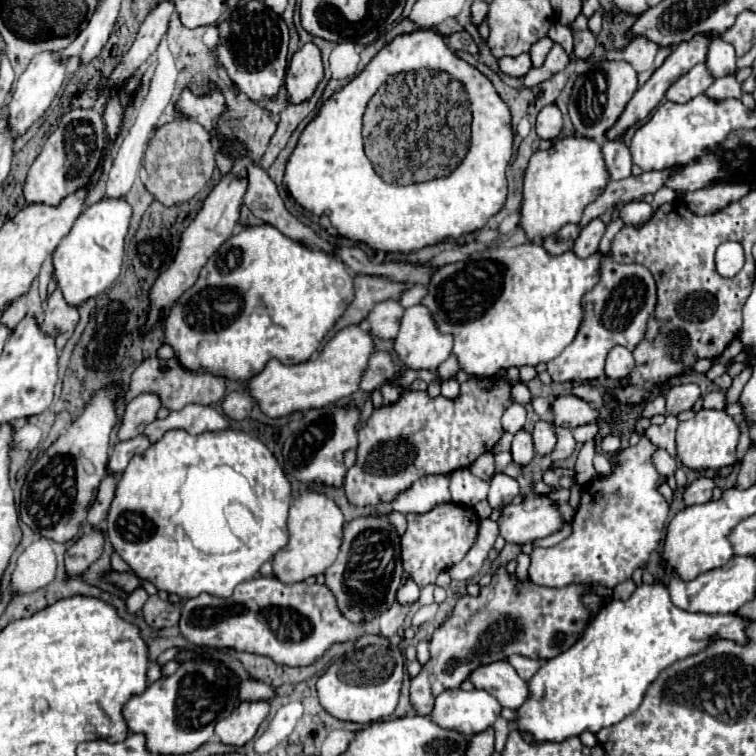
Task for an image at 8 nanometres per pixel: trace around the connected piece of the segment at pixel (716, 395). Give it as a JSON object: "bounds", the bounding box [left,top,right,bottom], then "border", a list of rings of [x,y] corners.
{"bounds":[703,390,725,410],"border":[[[721,390],[709,392],[709,394],[703,396],[703,408],[717,408],[717,410],[721,410],[721,408],[725,408],[723,400],[725,398],[723,398],[723,392]]]}

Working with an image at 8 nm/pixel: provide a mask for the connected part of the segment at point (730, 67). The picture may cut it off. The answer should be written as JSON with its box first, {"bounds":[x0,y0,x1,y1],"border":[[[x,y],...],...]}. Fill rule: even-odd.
{"bounds":[705,38,737,78],"border":[[[713,38],[711,44],[709,44],[707,62],[705,62],[709,72],[713,72],[715,78],[733,74],[735,72],[735,62],[737,62],[735,48],[731,44],[723,42],[721,38]]]}

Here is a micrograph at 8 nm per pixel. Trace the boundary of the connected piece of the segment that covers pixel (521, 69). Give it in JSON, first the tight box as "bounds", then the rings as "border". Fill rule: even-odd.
{"bounds":[499,52,533,78],"border":[[[523,52],[519,56],[505,56],[505,58],[501,58],[499,60],[499,68],[501,68],[501,72],[505,72],[509,76],[519,76],[521,78],[533,68],[533,64],[531,64],[529,52]]]}

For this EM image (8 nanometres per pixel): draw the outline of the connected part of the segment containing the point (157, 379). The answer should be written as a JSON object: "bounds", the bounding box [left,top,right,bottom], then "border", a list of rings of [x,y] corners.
{"bounds":[125,358,225,410],"border":[[[147,358],[141,362],[141,366],[131,376],[131,388],[125,394],[127,400],[143,394],[143,392],[157,392],[161,396],[161,402],[169,410],[181,410],[187,404],[215,404],[225,396],[225,378],[213,376],[211,372],[189,372],[187,368],[181,368],[181,364],[161,358]]]}

